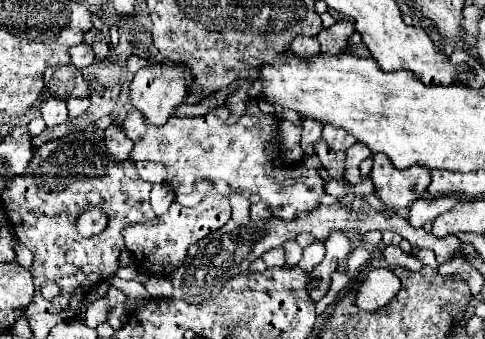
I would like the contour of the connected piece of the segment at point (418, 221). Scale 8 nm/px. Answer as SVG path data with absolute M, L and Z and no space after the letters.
M437 197L437 199L419 199L417 203L413 203L411 207L411 225L413 227L423 227L427 221L437 219L437 215L443 215L445 211L453 209L453 205L457 203L455 197Z

